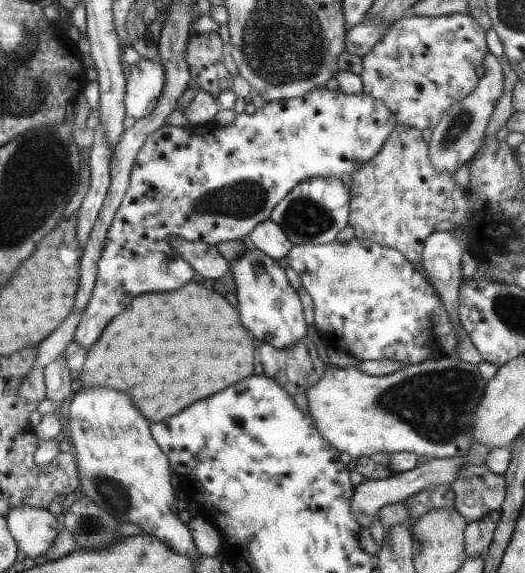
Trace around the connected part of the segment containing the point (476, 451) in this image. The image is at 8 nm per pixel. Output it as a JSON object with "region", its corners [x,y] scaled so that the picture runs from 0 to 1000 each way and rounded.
{"region":[[[924,775],[895,777],[890,794],[884,798],[861,796],[857,799],[834,799],[815,805],[804,812],[792,812],[787,818],[764,824],[749,824],[733,836],[693,836],[688,843],[674,850],[674,862],[665,876],[667,894],[670,894],[672,906],[680,909],[686,920],[705,918],[709,904],[730,883],[737,880],[754,880],[768,876],[777,866],[787,864],[790,859],[802,857],[819,846],[836,846],[853,843],[865,838],[867,824],[888,808],[897,812],[922,810],[922,799],[930,792],[931,778]]]}

